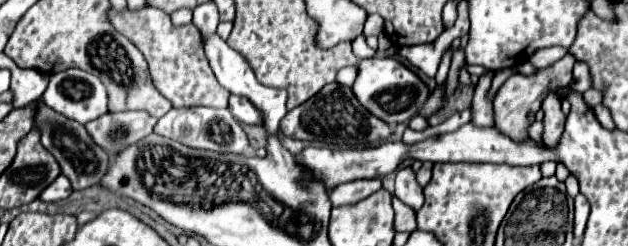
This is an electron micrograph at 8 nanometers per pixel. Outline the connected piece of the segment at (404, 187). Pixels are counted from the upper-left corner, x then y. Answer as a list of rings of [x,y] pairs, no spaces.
[[[403,167],[397,171],[395,197],[399,197],[403,203],[407,203],[415,211],[423,205],[423,187],[417,183],[411,167]]]

